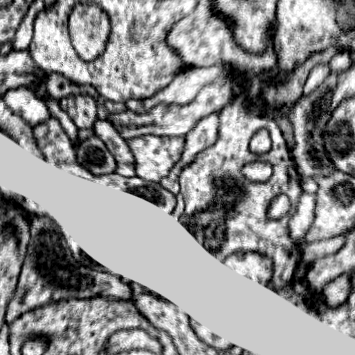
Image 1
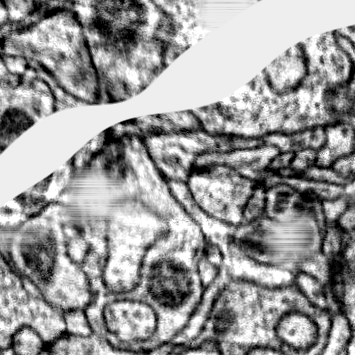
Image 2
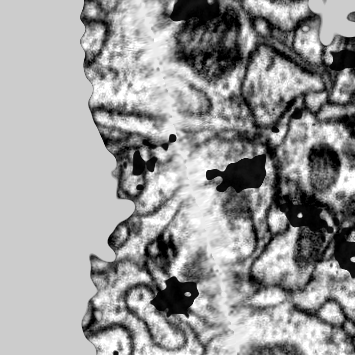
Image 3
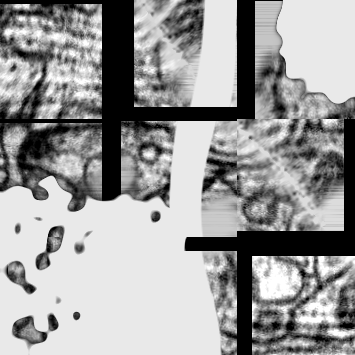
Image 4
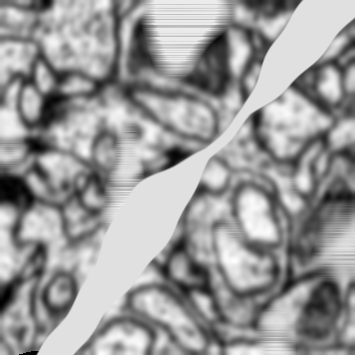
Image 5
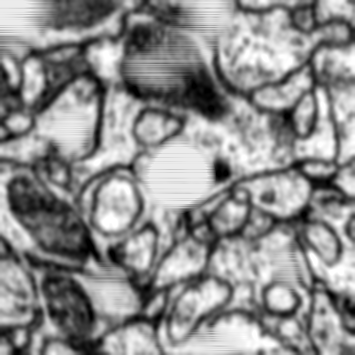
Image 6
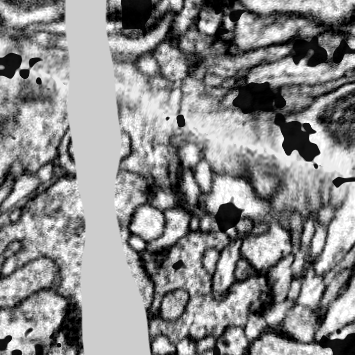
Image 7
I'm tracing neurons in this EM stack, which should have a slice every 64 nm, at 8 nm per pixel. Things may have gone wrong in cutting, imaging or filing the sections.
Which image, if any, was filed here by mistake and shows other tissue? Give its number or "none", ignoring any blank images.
7

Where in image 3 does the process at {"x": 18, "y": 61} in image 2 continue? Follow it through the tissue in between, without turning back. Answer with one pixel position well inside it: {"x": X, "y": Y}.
{"x": 314, "y": 101}

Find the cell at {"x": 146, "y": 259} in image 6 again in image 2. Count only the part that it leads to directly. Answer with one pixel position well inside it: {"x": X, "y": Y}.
{"x": 133, "y": 232}

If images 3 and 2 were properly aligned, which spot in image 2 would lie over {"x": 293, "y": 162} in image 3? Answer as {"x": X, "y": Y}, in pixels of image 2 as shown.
{"x": 65, "y": 184}

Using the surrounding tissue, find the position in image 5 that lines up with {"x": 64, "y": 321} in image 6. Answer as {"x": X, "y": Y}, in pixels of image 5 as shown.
{"x": 322, "y": 340}

